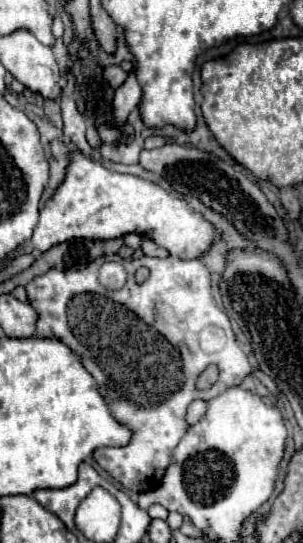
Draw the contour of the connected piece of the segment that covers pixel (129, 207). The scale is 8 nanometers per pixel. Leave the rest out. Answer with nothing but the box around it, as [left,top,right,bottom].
[17,154,221,260]

